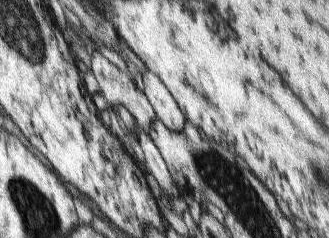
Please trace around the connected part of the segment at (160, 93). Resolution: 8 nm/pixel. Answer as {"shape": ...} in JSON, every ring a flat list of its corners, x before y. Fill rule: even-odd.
{"shape":[[146,70,144,74,145,88,143,92,154,106,158,118,170,130,183,132,186,128,187,117,170,88,154,72]]}

